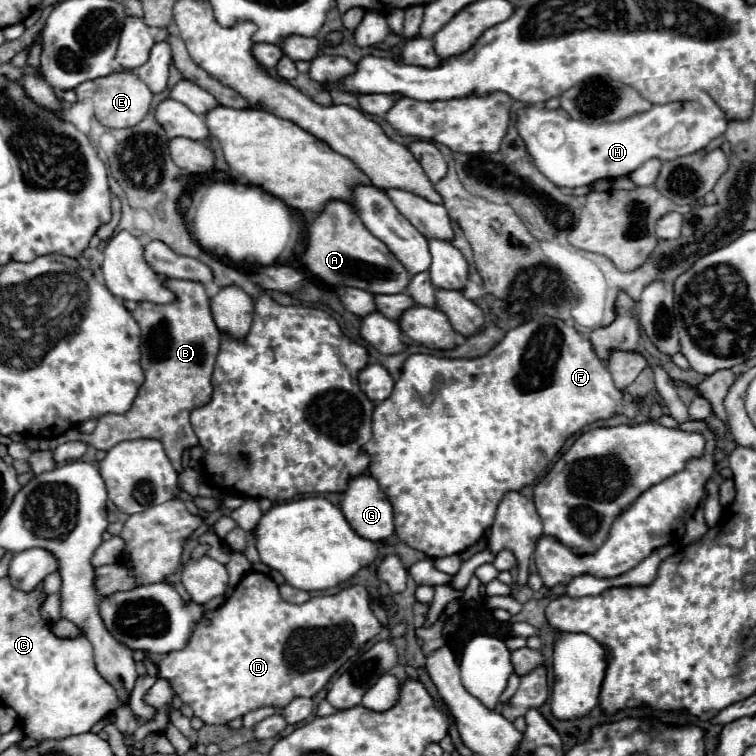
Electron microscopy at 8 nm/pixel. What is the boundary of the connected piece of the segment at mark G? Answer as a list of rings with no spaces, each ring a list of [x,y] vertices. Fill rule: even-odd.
[[[372,476],[350,478],[342,498],[342,512],[352,530],[372,542],[382,542],[394,534],[392,504]]]

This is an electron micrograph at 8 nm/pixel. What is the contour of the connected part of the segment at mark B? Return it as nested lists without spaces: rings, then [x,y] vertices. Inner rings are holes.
[[[160,278],[164,282],[164,286],[168,290],[172,290],[176,294],[176,300],[170,304],[154,304],[154,302],[140,302],[136,306],[136,310],[132,312],[134,320],[138,322],[140,330],[142,330],[142,370],[144,370],[144,384],[138,388],[136,400],[132,404],[132,408],[126,414],[104,414],[98,420],[98,426],[92,434],[82,434],[77,429],[72,428],[64,434],[50,440],[50,449],[54,450],[61,443],[73,440],[82,440],[86,444],[96,446],[98,450],[110,450],[112,446],[116,446],[118,442],[124,440],[138,440],[138,438],[150,438],[150,440],[158,440],[162,442],[172,466],[180,472],[182,464],[182,452],[190,446],[198,444],[198,438],[190,426],[190,412],[196,406],[202,406],[210,400],[212,396],[212,384],[210,384],[210,376],[212,376],[212,368],[220,350],[220,330],[214,324],[212,312],[210,312],[210,298],[204,290],[204,286],[200,282],[192,282],[192,280],[172,280],[172,278]]]

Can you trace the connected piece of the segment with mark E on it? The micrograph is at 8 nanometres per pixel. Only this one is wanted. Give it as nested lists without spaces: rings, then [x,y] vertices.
[[[130,70],[114,72],[114,74],[106,76],[106,78],[88,80],[84,84],[80,84],[74,92],[76,92],[80,102],[90,100],[94,104],[94,114],[96,114],[98,122],[108,126],[108,128],[130,128],[130,126],[136,126],[140,120],[144,120],[144,116],[150,110],[150,102],[152,102],[150,88]]]

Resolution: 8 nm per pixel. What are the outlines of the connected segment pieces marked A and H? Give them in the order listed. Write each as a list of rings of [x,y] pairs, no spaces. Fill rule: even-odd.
[[[332,200],[322,214],[316,216],[306,228],[308,246],[300,260],[304,266],[330,286],[352,286],[370,294],[396,294],[404,292],[412,274],[396,260],[388,246],[374,238],[374,234],[362,224],[360,216],[346,202]]]
[[[710,100],[702,102],[670,102],[652,106],[648,112],[636,114],[622,122],[584,124],[572,120],[562,108],[548,110],[544,106],[524,106],[516,112],[516,128],[524,140],[536,168],[556,186],[588,186],[602,178],[628,176],[650,158],[672,160],[694,154],[724,134],[728,120],[724,112]]]

